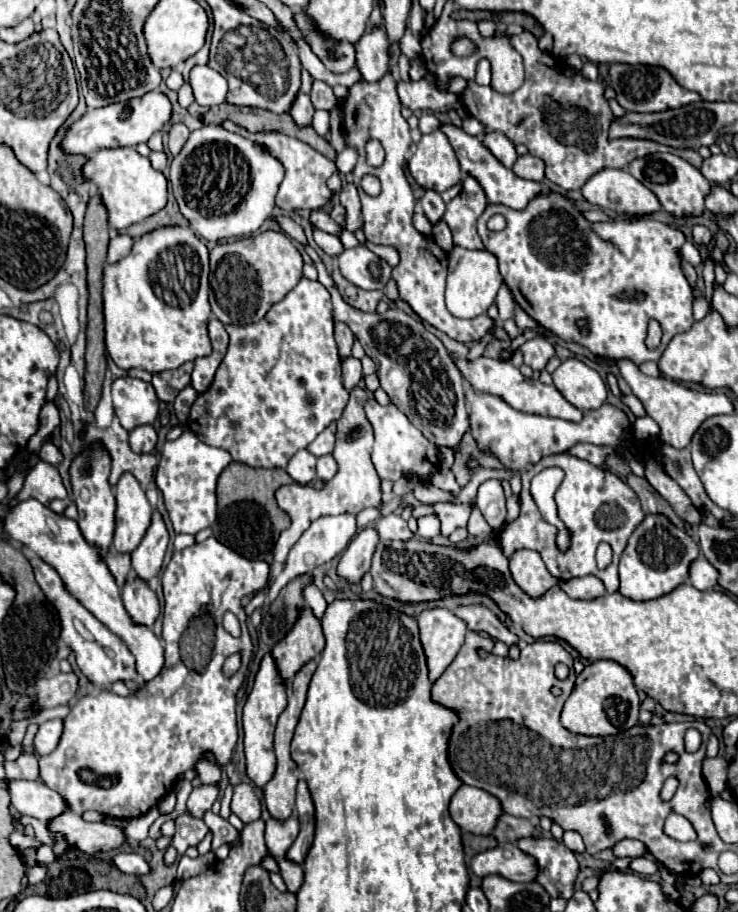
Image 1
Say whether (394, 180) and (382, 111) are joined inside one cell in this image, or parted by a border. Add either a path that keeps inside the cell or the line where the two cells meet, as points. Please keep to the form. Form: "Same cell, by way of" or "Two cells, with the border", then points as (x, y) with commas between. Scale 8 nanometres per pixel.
Same cell, by way of (388, 124)

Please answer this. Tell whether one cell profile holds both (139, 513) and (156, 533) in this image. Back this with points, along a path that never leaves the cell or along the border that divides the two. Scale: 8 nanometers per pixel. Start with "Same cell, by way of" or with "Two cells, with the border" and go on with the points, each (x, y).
Two cells, with the border (130, 553), (139, 547), (145, 532), (147, 532), (147, 528), (151, 525), (151, 518), (155, 509)

